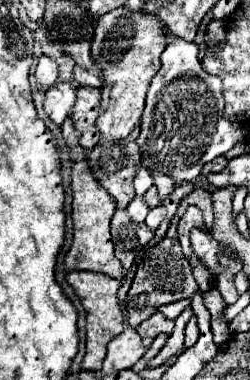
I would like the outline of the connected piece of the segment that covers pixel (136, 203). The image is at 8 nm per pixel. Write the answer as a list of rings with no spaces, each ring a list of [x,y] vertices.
[[[134,197],[126,207],[126,213],[128,217],[132,217],[132,221],[144,221],[148,215],[148,205],[140,197]]]

